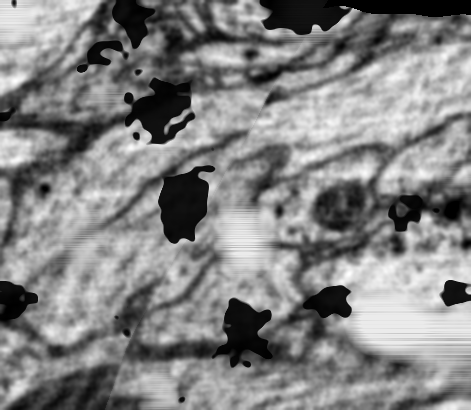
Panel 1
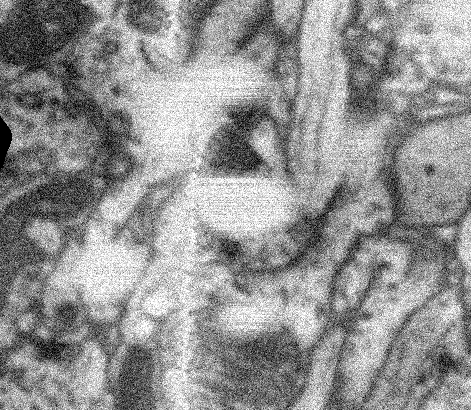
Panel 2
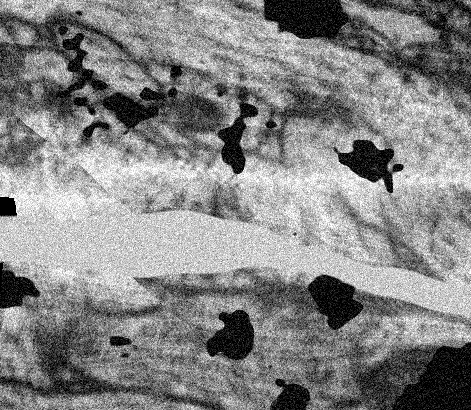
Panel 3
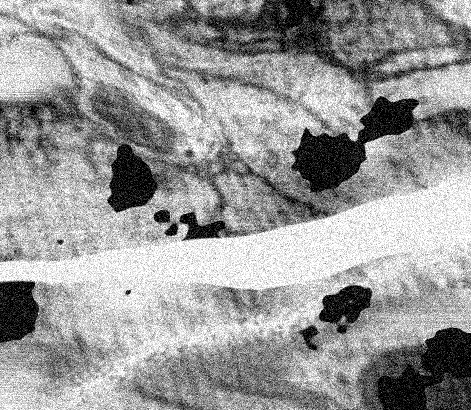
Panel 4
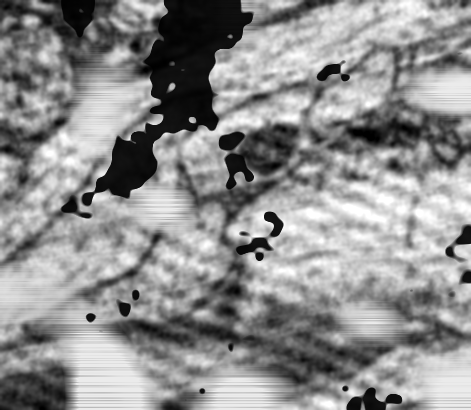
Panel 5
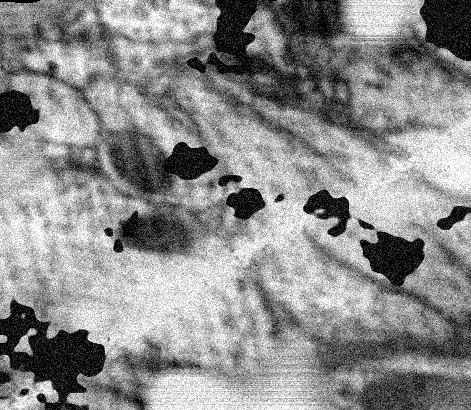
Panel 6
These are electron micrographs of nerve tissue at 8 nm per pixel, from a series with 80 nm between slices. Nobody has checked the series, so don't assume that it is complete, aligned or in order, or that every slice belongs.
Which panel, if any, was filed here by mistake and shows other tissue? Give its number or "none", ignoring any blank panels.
2

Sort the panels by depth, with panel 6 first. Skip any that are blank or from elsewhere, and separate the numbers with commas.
6, 4, 5, 1, 3

